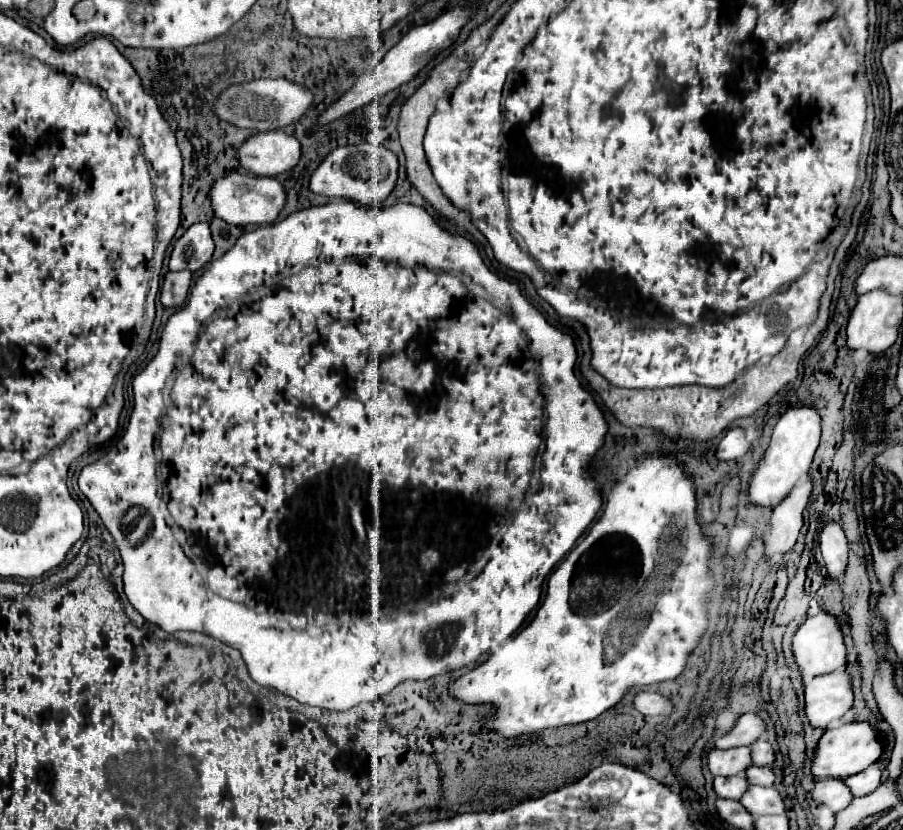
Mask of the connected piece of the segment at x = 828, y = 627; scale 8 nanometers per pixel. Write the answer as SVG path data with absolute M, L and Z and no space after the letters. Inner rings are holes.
M825 612L807 618L793 638L793 656L803 678L835 672L845 666L845 654L837 620Z

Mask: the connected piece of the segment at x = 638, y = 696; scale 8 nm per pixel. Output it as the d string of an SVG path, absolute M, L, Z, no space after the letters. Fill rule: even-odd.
M635 692L633 706L645 716L667 716L673 710L671 702L657 692Z

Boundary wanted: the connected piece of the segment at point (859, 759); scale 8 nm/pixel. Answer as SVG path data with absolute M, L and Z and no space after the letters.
M849 722L849 724L841 724L839 728L829 728L825 730L825 734L821 736L817 750L815 750L815 758L811 764L811 776L815 782L823 780L823 778L837 778L837 780L845 780L861 770L865 770L867 766L871 766L883 752L883 746L879 742L877 730L871 728L871 724L867 722Z

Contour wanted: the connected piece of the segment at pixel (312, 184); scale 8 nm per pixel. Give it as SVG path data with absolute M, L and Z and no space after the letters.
M369 142L341 146L331 150L327 158L315 168L309 180L309 190L329 198L339 196L365 206L375 206L375 204L381 204L393 190L397 180L397 168L399 168L397 156L385 146L375 146Z

